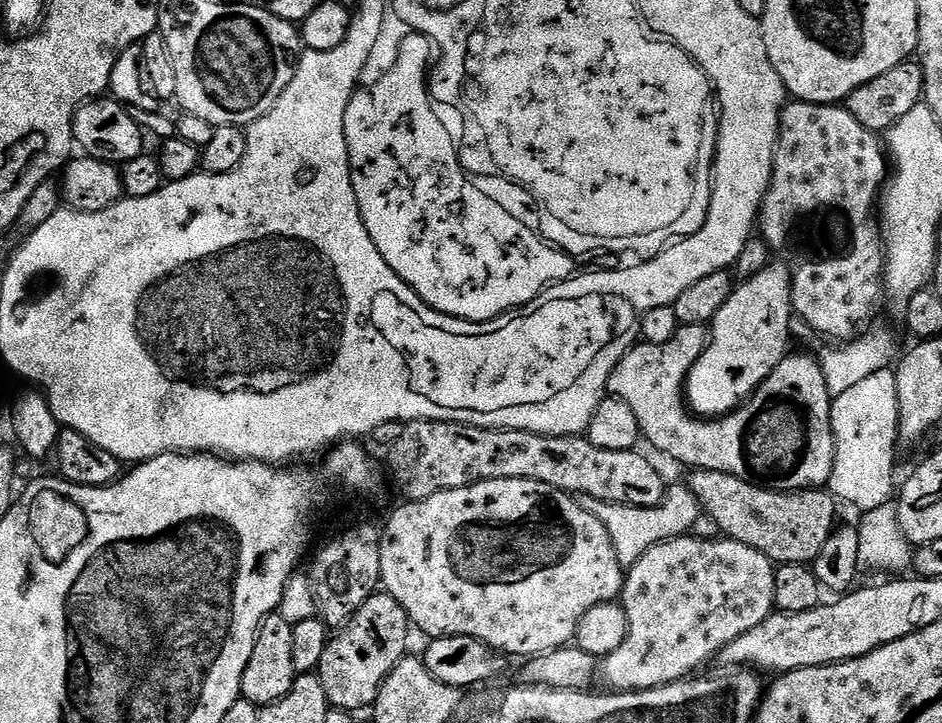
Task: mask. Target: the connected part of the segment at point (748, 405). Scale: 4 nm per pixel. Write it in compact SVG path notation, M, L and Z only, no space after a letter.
M686 324L676 331L670 342L662 346L637 343L620 359L610 374L608 392L634 410L641 437L645 441L649 440L662 455L685 464L688 470L718 470L722 474L734 474L734 478L751 480L753 484L772 488L776 492L823 489L834 470L836 443L832 433L834 398L828 392L819 359L815 355L789 354L735 412L719 418L697 418L686 407L686 381L692 363L704 352L706 340L703 335L700 337L700 332L701 325Z

